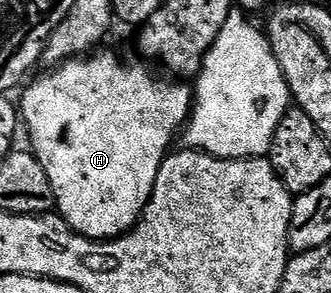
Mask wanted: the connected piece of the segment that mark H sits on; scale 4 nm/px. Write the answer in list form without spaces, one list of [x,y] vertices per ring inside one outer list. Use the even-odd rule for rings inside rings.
[[[99,53],[73,58],[37,79],[23,94],[21,122],[27,125],[30,149],[49,176],[59,217],[81,236],[106,240],[121,237],[142,218],[157,172],[172,149],[171,141],[190,119],[193,90],[182,86],[182,81],[158,78],[143,66],[123,66],[115,54]]]

